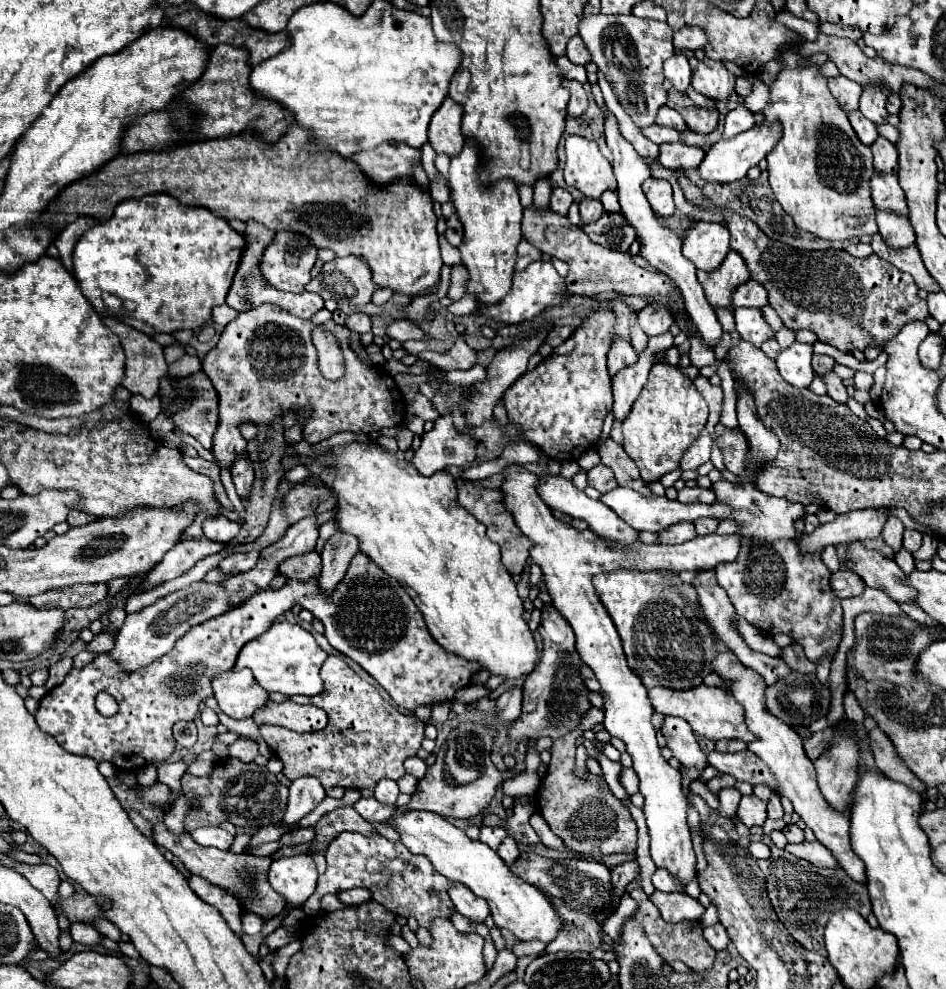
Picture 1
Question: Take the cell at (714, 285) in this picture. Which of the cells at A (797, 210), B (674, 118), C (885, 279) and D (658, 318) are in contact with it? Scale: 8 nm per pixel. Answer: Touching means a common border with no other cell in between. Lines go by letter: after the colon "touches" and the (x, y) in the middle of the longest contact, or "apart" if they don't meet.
A: apart
B: apart
C: touches (743, 259)
D: apart

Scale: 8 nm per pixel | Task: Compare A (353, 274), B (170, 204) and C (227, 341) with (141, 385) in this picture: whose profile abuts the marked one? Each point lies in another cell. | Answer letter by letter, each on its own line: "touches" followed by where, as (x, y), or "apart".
A: apart
B: touches (129, 325)
C: apart

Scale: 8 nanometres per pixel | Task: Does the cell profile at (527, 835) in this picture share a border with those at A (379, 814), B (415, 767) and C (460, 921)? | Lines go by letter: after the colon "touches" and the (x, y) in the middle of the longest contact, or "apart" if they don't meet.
A: apart
B: apart
C: apart

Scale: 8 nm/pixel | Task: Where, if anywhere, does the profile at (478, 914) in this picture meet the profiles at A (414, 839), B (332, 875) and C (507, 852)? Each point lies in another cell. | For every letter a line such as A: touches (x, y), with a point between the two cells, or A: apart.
A: touches (473, 893)
B: touches (449, 896)
C: apart

